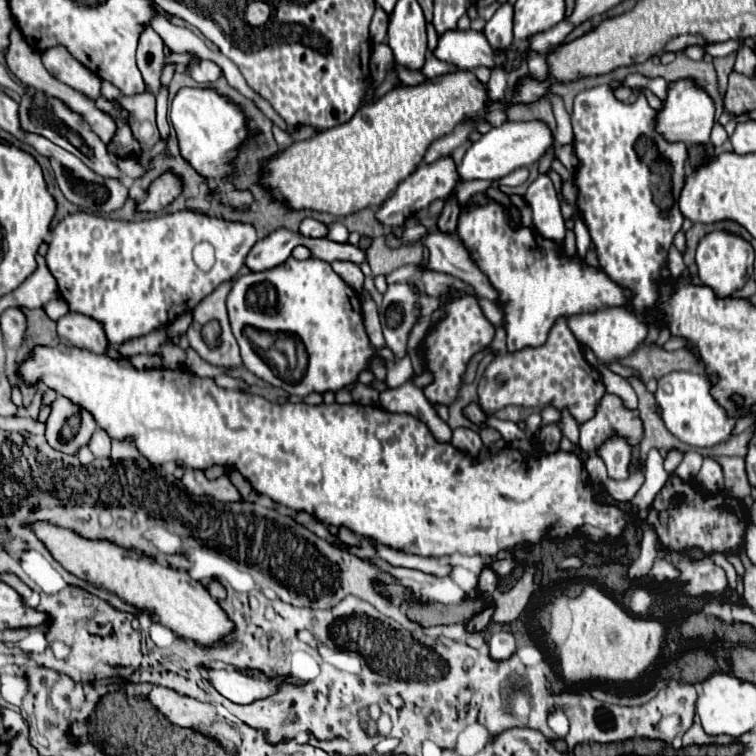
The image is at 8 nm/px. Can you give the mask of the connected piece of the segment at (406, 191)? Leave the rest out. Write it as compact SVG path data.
M441 157L435 163L423 163L419 165L407 179L403 179L397 189L377 207L375 211L375 219L383 225L383 227L399 227L401 223L405 223L411 215L415 215L417 211L425 209L431 201L435 199L445 199L453 187L457 187L457 175L453 175L453 159L451 157Z

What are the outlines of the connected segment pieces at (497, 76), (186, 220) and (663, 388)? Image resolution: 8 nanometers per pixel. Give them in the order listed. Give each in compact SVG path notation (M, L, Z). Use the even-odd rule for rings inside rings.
M493 69L491 71L491 81L487 83L487 105L489 103L499 103L505 93L505 71L503 69Z
M77 211L67 215L47 237L47 267L57 281L61 299L69 305L69 311L87 315L103 325L103 331L113 345L121 345L129 339L147 335L165 327L181 313L193 311L193 307L209 295L219 283L231 281L243 267L247 253L257 243L257 231L247 223L231 223L225 219L207 217L195 211L167 213L145 221L119 221L101 215ZM207 241L215 249L215 265L211 271L201 271L193 261L193 247Z
M677 371L659 379L655 399L663 409L661 419L665 427L687 445L715 447L719 443L727 443L733 435L737 417L727 415L727 409L713 399L711 395L713 385L715 385L713 379L707 377L705 373L691 373L691 371Z

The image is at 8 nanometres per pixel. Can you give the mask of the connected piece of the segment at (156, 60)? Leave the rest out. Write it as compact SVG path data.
M145 27L139 35L137 43L137 67L143 75L143 81L147 87L151 87L153 93L159 91L159 77L163 71L163 39L151 29Z

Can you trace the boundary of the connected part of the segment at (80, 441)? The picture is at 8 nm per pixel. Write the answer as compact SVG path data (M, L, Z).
M59 395L51 403L51 413L45 421L45 439L53 449L77 455L77 451L89 443L95 427L97 423L93 423L87 411Z

